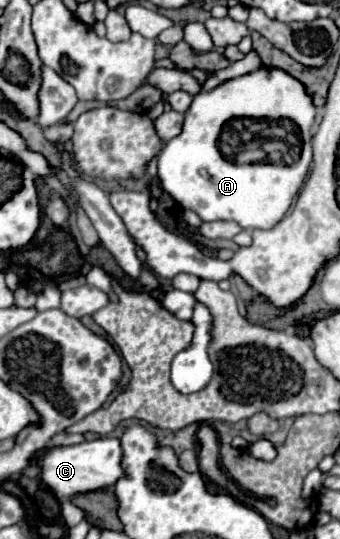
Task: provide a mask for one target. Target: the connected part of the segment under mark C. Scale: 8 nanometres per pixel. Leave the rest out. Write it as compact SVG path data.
M98 438L92 442L82 442L74 446L54 448L42 454L38 462L42 466L42 482L54 490L54 494L62 498L76 496L80 492L94 492L96 488L110 488L116 480L128 476L122 468L122 444L118 438Z

